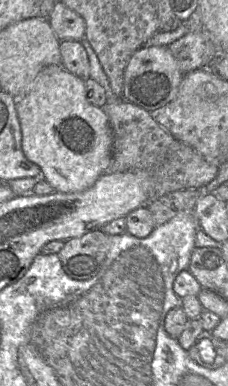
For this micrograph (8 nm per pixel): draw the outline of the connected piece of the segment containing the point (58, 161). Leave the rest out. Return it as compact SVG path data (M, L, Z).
M49 65L43 68L34 79L31 89L22 97L16 98L17 115L20 122L22 132L22 151L26 158L31 162L37 164L41 169L41 177L50 183L56 192L74 193L84 191L91 186L107 172L113 154L113 135L108 116L103 107L97 107L89 103L86 99L85 79L80 78L62 65Z

